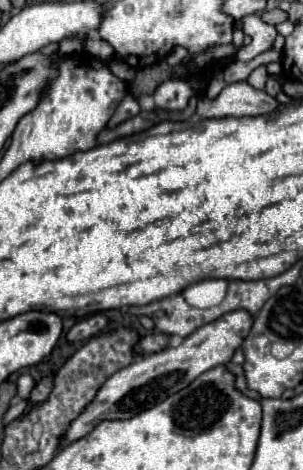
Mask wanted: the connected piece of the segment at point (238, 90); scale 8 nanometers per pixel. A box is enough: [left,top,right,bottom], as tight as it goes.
[196,81,278,117]

